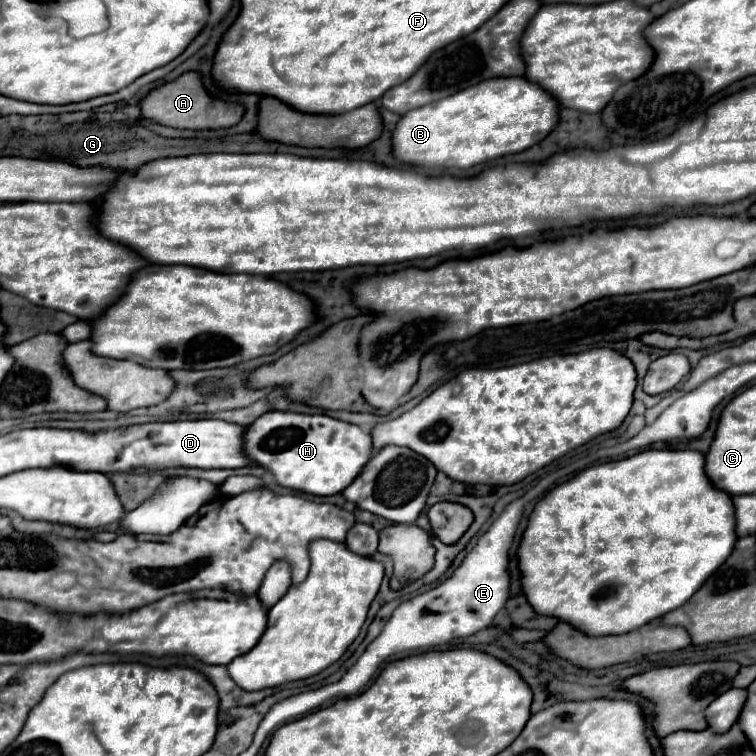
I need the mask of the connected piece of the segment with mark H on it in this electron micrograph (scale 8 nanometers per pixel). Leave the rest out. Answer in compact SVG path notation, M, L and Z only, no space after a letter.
M267 412L247 428L245 452L255 464L269 468L281 486L313 496L331 496L329 492L343 492L361 472L373 456L373 440L361 426L325 414Z

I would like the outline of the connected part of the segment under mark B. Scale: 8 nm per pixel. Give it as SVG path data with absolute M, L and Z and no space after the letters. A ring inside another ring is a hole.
M525 78L483 80L455 96L407 112L393 132L393 156L425 168L471 168L541 142L557 126L557 112L555 100Z

